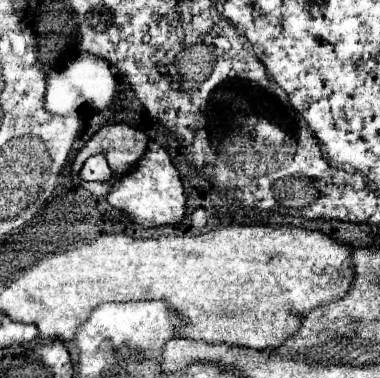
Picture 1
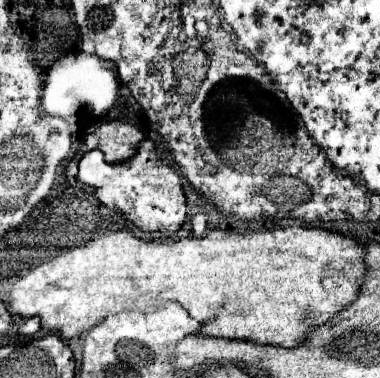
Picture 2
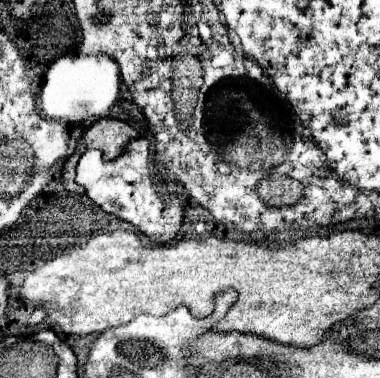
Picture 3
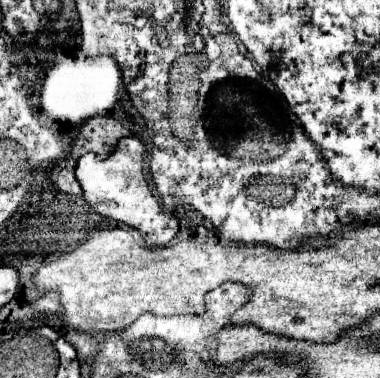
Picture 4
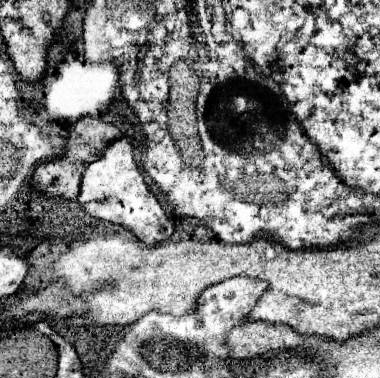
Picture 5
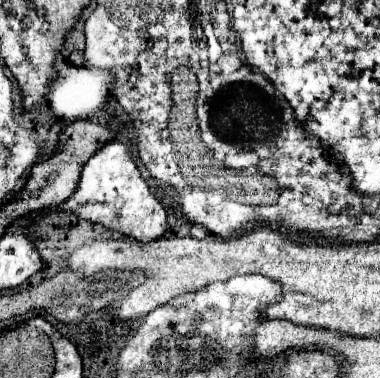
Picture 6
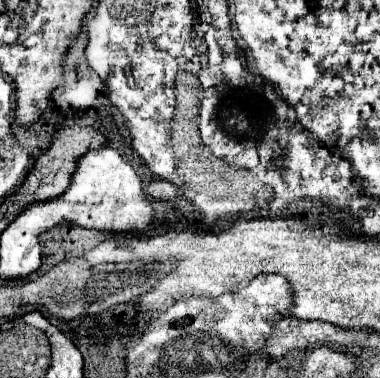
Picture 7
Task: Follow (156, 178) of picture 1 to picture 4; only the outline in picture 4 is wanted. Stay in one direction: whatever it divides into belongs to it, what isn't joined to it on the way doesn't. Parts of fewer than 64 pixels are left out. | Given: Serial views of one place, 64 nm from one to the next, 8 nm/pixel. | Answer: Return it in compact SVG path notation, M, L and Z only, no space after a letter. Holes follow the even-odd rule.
M128 136L116 144L114 152L106 160L98 160L92 152L82 156L76 166L76 178L84 190L84 200L94 208L96 214L136 228L148 246L166 246L178 234L178 220L172 212L162 208L150 190L142 172L142 160L144 144L138 138Z

